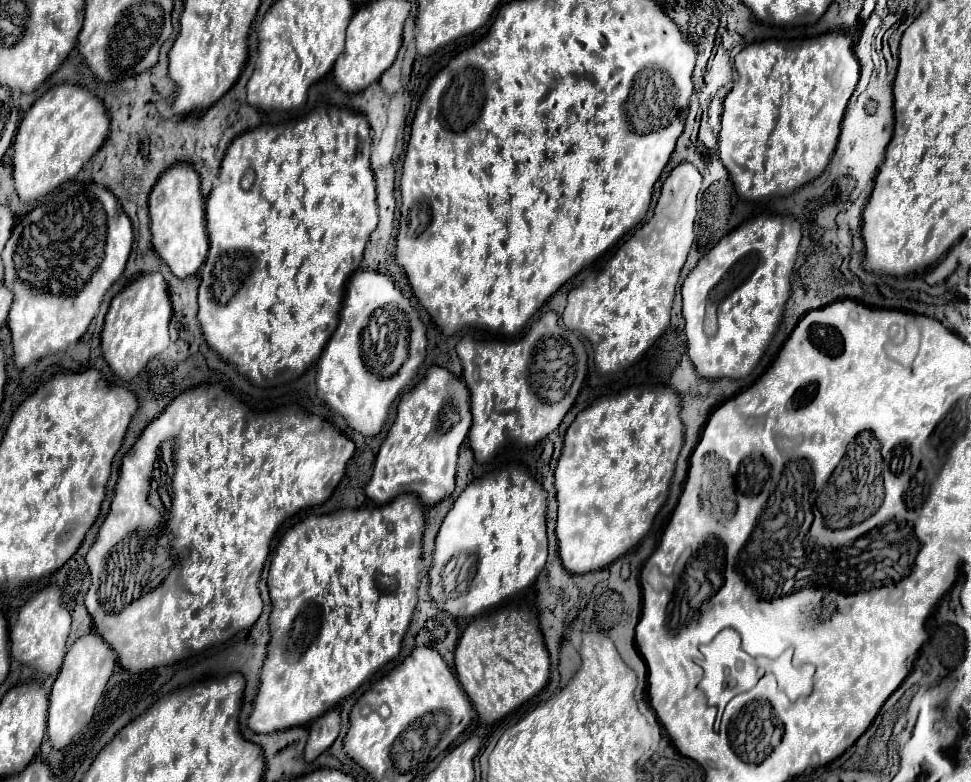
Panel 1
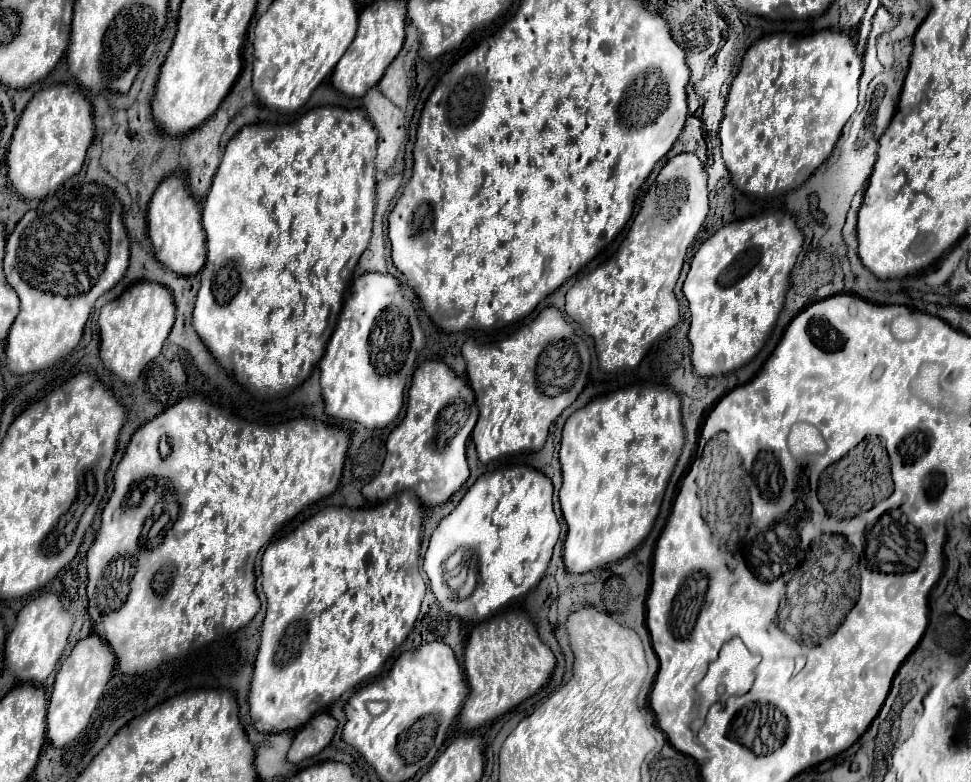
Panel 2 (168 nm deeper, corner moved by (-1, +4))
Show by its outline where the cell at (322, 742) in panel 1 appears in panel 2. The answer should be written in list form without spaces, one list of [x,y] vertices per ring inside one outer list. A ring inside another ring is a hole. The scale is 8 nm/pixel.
[[[329,713],[315,715],[297,735],[295,741],[287,753],[287,761],[299,763],[307,757],[313,757],[321,753],[333,739],[333,733],[337,729],[337,719]]]

